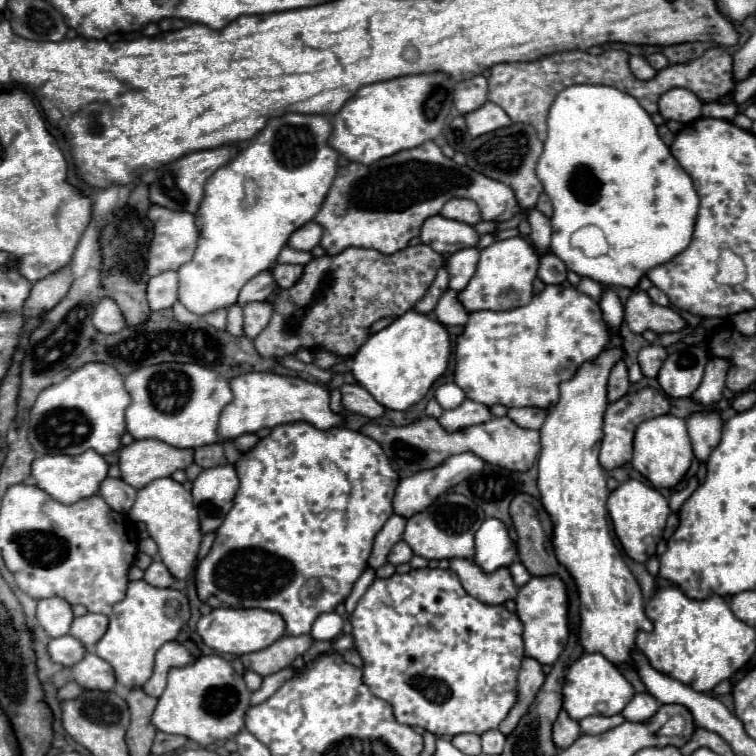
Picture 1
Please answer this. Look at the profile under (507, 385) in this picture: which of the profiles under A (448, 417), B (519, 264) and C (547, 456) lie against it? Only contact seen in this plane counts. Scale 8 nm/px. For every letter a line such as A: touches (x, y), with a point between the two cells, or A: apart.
A: touches (478, 401)
B: touches (503, 310)
C: touches (589, 359)

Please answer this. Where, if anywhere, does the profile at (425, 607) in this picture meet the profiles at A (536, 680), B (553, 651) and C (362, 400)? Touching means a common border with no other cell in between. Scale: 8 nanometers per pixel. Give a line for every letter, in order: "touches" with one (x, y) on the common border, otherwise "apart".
A: touches (516, 696)
B: touches (521, 633)
C: apart

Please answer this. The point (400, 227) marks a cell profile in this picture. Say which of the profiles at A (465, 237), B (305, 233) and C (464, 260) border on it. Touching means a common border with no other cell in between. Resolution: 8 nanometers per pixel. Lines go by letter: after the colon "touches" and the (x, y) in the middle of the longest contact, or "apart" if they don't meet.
A: touches (424, 220)
B: touches (322, 229)
C: apart

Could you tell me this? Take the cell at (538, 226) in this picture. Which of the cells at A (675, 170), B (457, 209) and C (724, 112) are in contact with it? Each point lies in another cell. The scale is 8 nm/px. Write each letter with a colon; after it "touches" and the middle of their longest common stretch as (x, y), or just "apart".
A: touches (551, 230)
B: apart
C: apart

